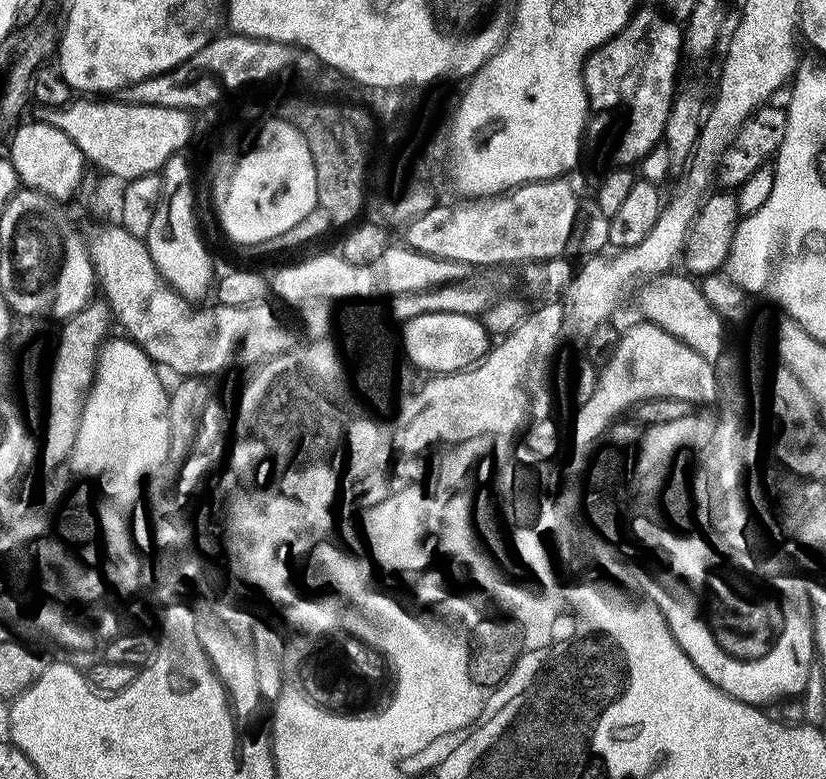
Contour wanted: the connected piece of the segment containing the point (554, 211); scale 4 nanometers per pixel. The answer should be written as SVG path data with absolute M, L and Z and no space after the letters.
M580 170L563 172L561 176L555 176L549 180L535 180L532 184L524 184L521 188L514 188L511 192L504 193L503 196L485 196L483 198L464 198L461 204L440 204L437 203L430 210L423 212L421 216L411 217L407 221L408 229L404 232L403 243L422 254L430 254L434 258L450 258L454 262L466 262L480 270L496 270L499 264L517 264L523 266L538 260L553 260L556 256L564 256L569 251L572 242L572 231L574 230L574 218L578 214L580 205L584 203L586 193L584 193L584 176Z

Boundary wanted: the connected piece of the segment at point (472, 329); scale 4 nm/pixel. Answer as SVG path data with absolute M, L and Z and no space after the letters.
M439 312L438 314L422 314L418 318L410 318L410 322L402 325L404 332L404 352L420 368L429 368L432 374L443 374L445 372L463 372L480 363L490 352L488 346L488 332L484 329L483 319L467 316L466 314L450 314Z

